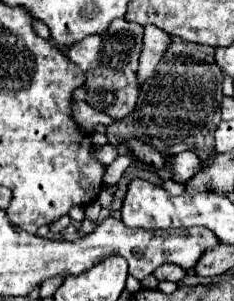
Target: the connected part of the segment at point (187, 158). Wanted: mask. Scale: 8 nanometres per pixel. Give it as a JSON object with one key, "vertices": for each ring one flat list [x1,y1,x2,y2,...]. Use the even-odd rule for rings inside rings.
{"vertices":[[191,150,177,154,177,156,173,158,173,172,175,172,173,180,177,180,177,182,187,182,193,174,199,172,199,162,201,162,201,160,199,160,197,154,191,152]]}

